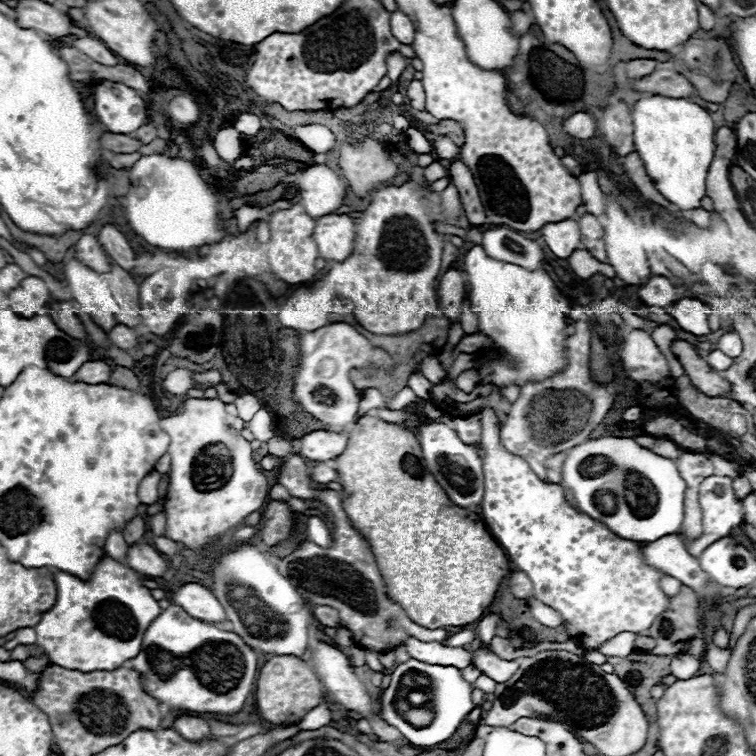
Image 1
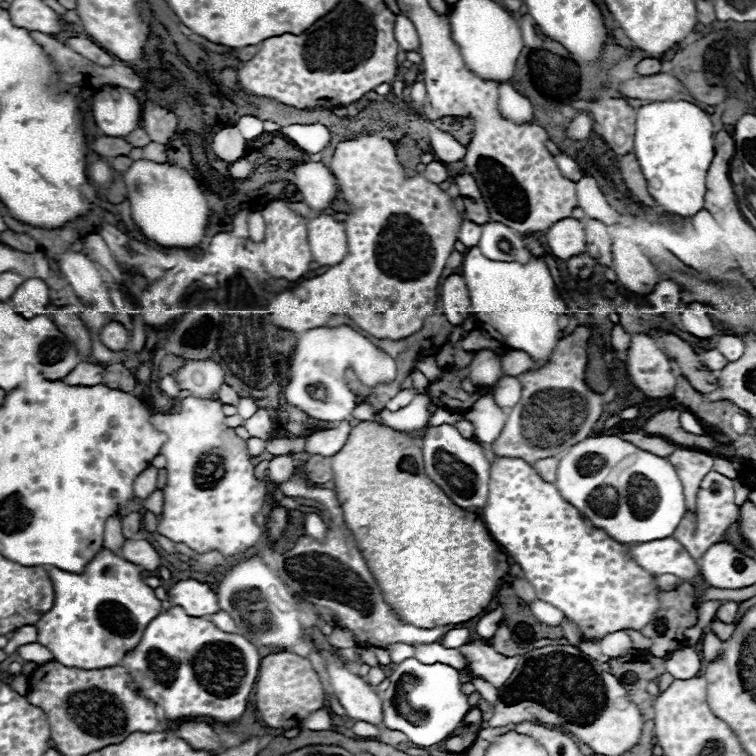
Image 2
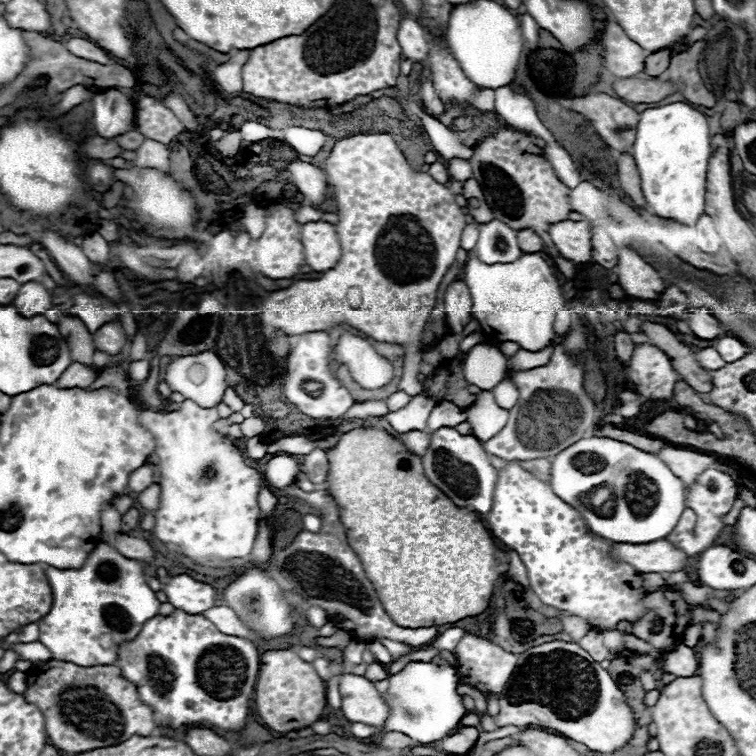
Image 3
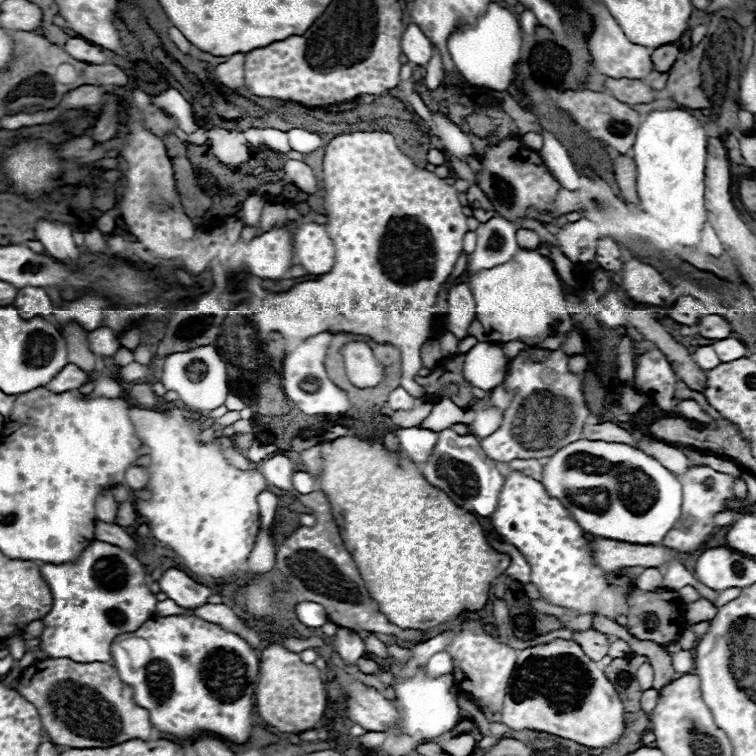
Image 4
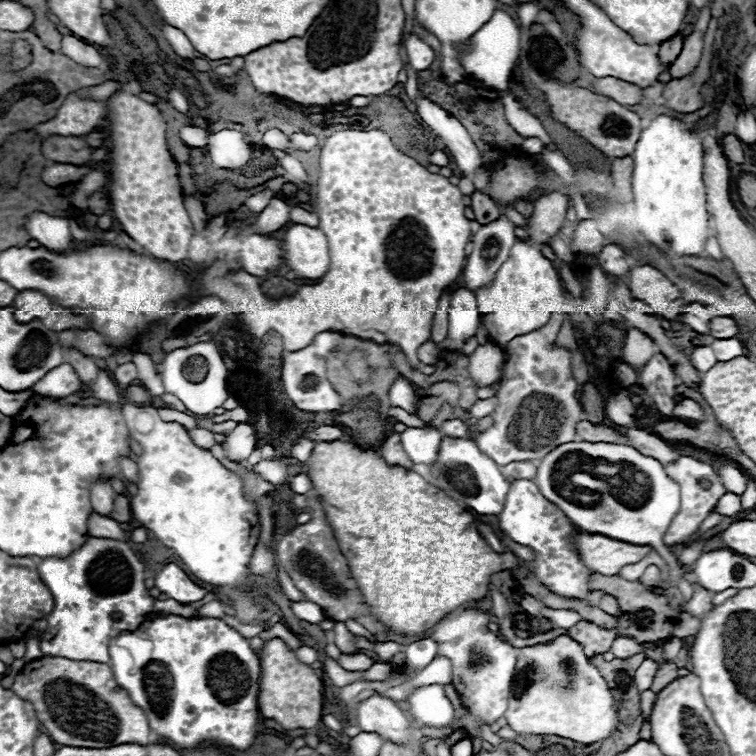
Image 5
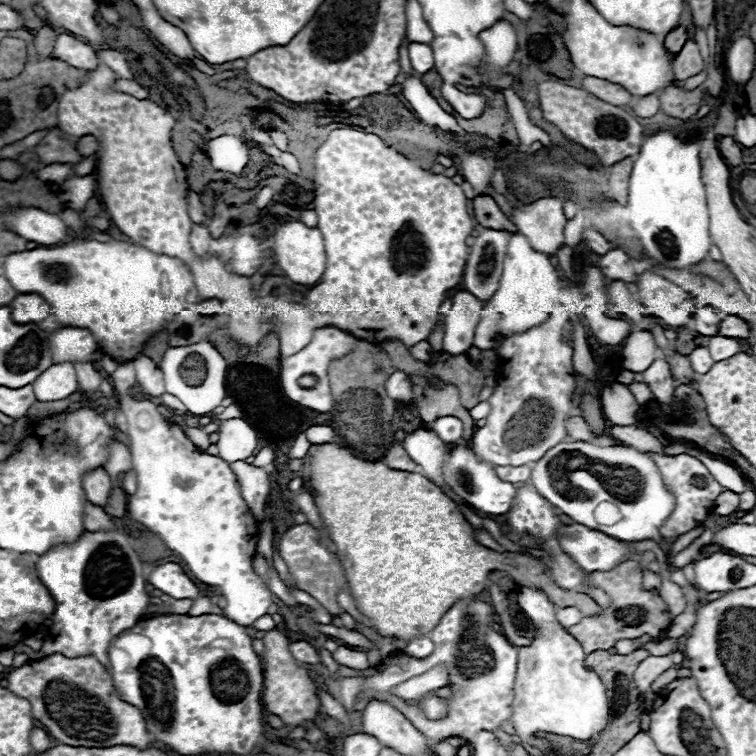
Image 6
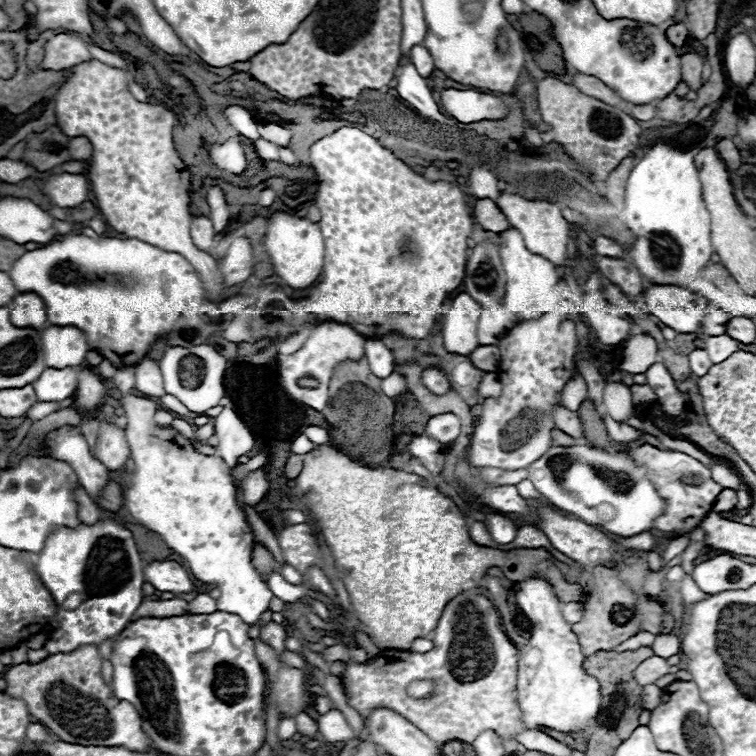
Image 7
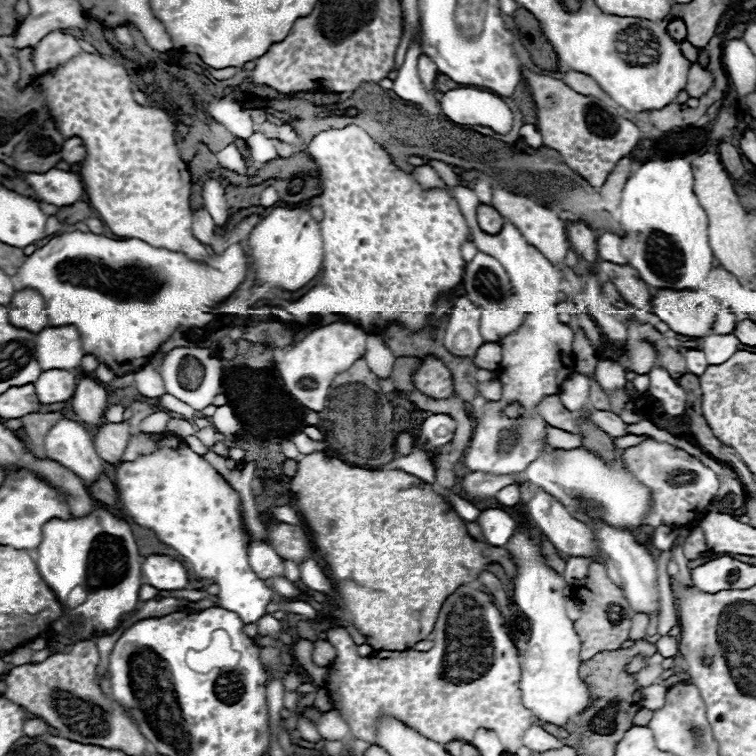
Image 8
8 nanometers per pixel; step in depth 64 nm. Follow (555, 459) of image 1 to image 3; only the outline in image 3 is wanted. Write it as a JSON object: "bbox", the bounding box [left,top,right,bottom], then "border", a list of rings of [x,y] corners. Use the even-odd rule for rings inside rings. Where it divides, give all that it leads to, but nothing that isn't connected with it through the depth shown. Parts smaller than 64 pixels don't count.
{"bbox":[522,458,552,482],"border":[[[536,458],[536,460],[528,460],[528,462],[522,462],[522,466],[526,470],[530,470],[534,476],[538,476],[540,480],[548,482],[550,480],[550,470],[552,470],[552,462],[548,458]]]}

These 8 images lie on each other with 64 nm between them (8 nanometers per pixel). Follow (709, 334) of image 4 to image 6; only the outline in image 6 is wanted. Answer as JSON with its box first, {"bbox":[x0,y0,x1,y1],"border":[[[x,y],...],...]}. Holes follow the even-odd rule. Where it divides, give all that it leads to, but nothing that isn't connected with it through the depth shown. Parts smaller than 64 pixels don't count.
{"bbox":[718,316,748,338],"border":[[[728,316],[718,326],[718,336],[726,338],[746,338],[748,336],[748,324],[736,316]]]}

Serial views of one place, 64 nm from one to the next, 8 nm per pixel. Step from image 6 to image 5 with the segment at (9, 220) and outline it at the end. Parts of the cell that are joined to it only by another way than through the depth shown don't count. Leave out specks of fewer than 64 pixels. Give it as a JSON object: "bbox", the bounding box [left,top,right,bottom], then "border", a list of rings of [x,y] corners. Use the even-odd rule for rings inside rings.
{"bbox":[26,212,74,252],"border":[[[38,212],[30,216],[26,228],[32,240],[38,240],[50,252],[68,252],[74,246],[66,218],[56,218]]]}

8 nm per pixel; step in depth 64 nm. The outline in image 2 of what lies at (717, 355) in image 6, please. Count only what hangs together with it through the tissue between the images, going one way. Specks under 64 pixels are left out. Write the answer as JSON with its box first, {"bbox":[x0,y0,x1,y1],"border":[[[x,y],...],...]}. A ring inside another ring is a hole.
{"bbox":[716,334,744,362],"border":[[[726,334],[726,336],[720,338],[720,342],[718,342],[716,348],[718,348],[730,362],[738,360],[738,358],[744,354],[744,342],[742,342],[740,336],[730,336],[730,334]]]}

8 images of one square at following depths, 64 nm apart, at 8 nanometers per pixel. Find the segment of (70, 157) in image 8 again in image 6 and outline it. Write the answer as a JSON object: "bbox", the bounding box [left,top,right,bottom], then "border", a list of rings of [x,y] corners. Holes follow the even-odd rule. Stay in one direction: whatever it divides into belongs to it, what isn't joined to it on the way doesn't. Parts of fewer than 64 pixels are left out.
{"bbox":[78,136,98,156],"border":[[[82,136],[82,138],[78,138],[78,152],[82,156],[90,156],[96,150],[98,150],[98,142],[96,142],[94,136]]]}

